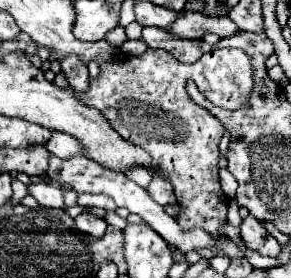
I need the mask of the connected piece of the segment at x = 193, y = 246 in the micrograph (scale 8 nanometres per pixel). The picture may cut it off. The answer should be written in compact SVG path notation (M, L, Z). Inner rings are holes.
M51 155L51 167L49 167L47 175L53 177L53 179L57 179L59 183L69 185L71 189L75 189L75 191L79 191L79 193L103 193L103 195L109 195L111 199L115 199L115 203L117 203L119 207L125 207L125 209L129 209L131 213L141 215L141 219L143 219L153 231L157 231L169 245L181 249L183 253L187 253L187 251L199 251L199 249L205 247L205 249L213 249L217 255L219 255L219 253L225 253L229 259L235 259L235 257L247 259L247 255L245 255L247 251L245 251L241 245L237 245L231 237L225 237L225 235L211 235L211 233L207 233L207 231L203 231L203 229L183 229L183 227L179 225L177 217L167 215L165 209L163 209L163 205L159 205L157 201L153 201L153 197L149 195L147 189L139 187L137 183L133 183L131 179L127 179L123 173L117 173L117 171L107 169L107 167L101 167L101 165L95 163L93 159L75 157L75 159L63 161L63 159Z

